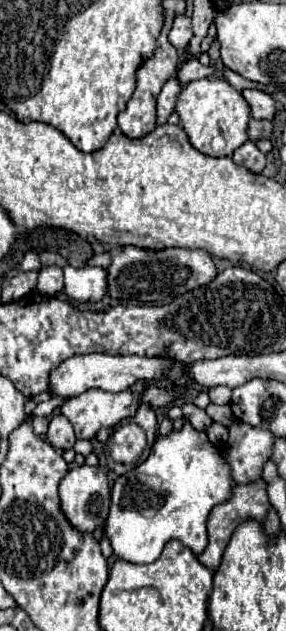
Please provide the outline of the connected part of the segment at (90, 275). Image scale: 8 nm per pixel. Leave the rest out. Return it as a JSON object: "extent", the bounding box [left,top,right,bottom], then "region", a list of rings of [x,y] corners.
{"extent":[63,264,105,302],"region":[[[67,264],[65,272],[65,288],[63,294],[73,302],[99,302],[105,296],[105,268],[73,268]]]}

